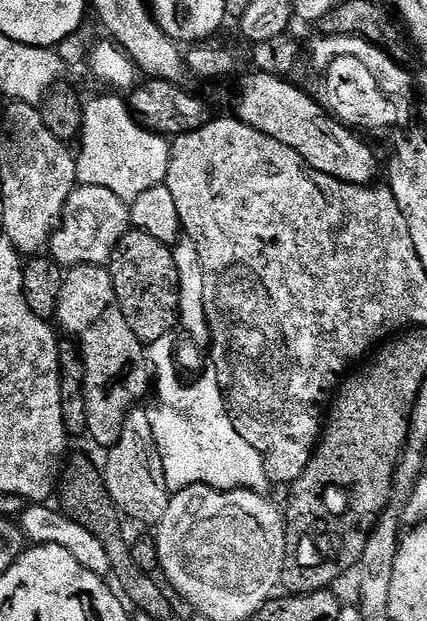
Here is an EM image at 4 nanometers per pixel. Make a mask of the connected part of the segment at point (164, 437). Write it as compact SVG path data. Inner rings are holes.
M173 334L160 337L160 341L149 344L148 363L152 368L152 379L158 383L158 408L150 411L152 437L158 446L160 461L164 465L164 477L171 493L188 489L194 483L205 487L215 487L217 491L257 491L269 492L272 484L266 479L265 467L260 453L237 433L227 411L226 396L217 383L217 373L206 369L197 376L195 383L181 383L178 380L180 368L176 362L176 340Z

